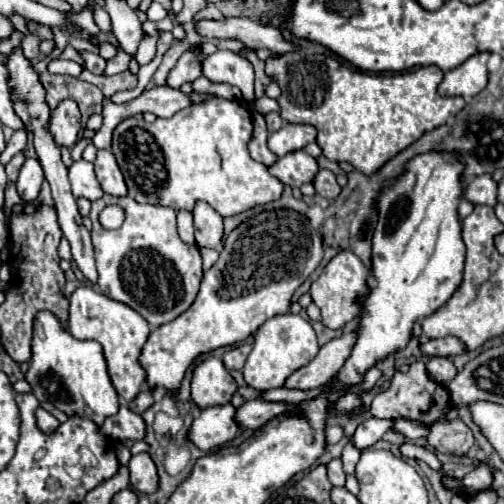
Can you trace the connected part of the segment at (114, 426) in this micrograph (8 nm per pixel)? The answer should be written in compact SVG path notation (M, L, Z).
M122 404L116 416L108 416L108 420L104 420L100 431L114 440L142 440L146 424L140 414L132 412L126 404Z

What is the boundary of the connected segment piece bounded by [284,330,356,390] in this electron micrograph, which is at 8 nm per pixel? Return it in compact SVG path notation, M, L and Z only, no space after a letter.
M344 330L338 338L324 344L318 356L310 364L288 376L284 386L296 390L312 390L324 386L344 366L354 342L356 342L356 332Z

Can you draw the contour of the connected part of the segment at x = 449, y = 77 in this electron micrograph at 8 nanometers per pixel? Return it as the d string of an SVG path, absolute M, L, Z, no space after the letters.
M478 52L470 56L464 64L456 66L454 70L444 74L444 80L440 82L440 96L476 96L480 94L488 84L488 62L490 52Z

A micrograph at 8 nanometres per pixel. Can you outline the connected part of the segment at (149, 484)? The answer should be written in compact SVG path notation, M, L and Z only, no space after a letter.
M146 452L132 456L128 468L130 468L130 486L134 490L144 492L144 494L156 492L158 474L156 474L156 466L154 466L152 458Z

